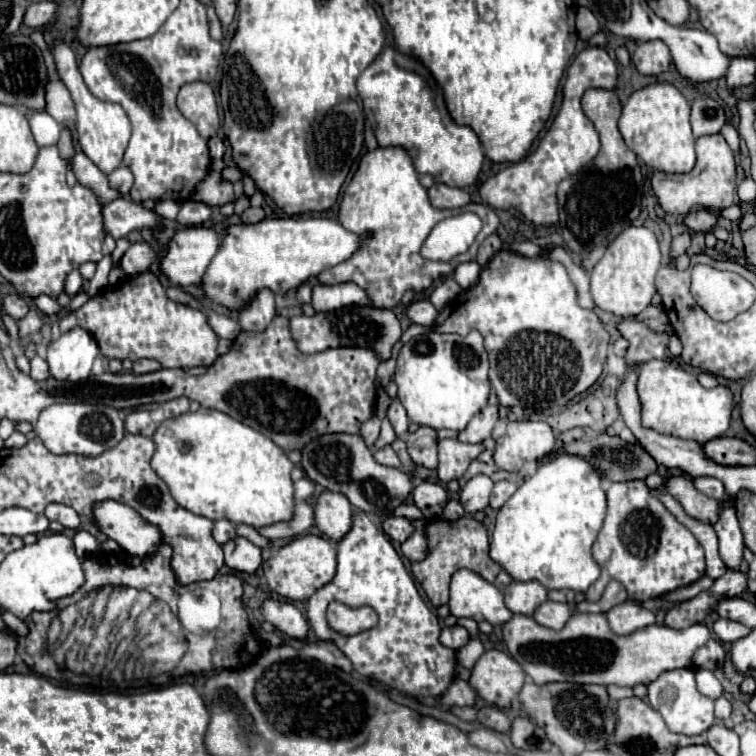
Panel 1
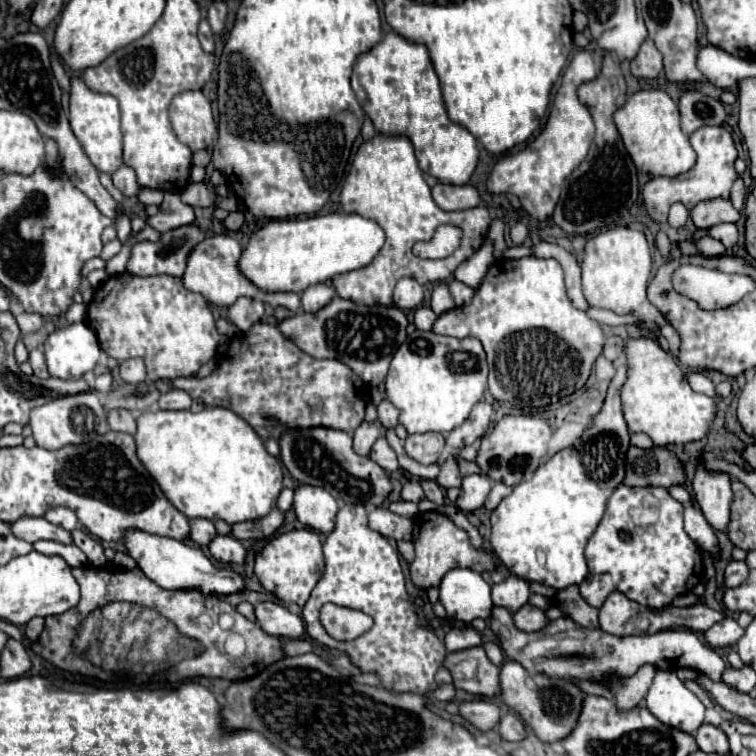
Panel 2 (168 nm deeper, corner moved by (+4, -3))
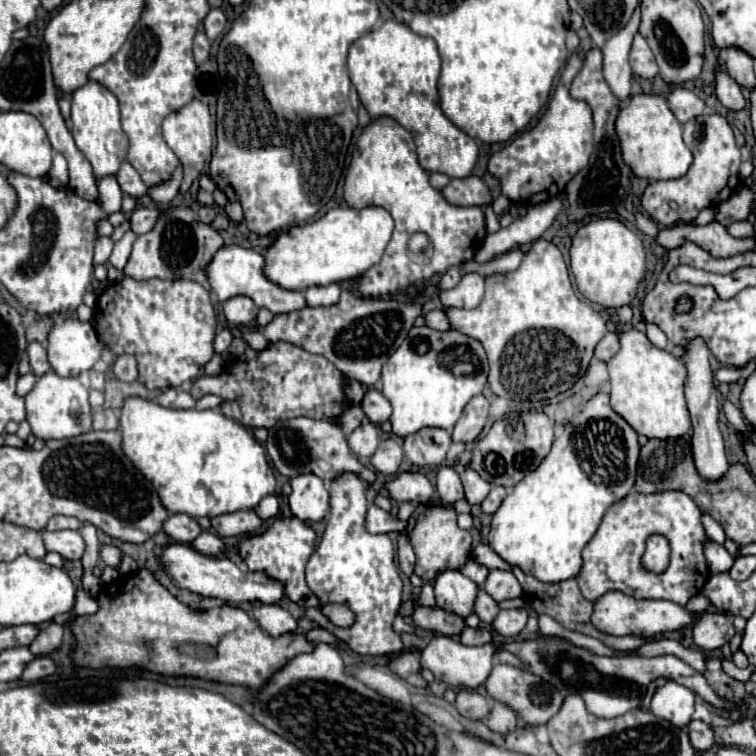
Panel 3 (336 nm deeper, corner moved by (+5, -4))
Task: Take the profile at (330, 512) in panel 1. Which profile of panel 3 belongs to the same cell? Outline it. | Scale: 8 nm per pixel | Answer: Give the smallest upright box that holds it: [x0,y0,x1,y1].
[288,474,330,522]

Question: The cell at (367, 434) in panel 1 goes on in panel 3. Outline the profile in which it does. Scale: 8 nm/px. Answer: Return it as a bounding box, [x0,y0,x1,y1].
[348,422,380,460]

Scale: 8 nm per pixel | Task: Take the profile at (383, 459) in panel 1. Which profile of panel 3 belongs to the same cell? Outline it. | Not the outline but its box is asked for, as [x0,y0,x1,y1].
[370,438,404,474]

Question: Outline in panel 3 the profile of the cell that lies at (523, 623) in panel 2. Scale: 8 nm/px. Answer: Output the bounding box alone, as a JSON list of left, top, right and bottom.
[492,608,528,636]

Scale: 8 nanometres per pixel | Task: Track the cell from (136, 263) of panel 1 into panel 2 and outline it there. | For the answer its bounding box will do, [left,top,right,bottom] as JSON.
[127,223,205,277]

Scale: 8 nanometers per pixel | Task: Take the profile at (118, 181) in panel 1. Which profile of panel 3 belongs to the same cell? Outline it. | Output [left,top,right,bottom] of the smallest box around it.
[116,162,148,198]

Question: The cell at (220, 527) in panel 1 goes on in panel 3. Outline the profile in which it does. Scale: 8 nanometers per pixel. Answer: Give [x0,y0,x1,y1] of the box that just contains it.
[164,514,202,544]

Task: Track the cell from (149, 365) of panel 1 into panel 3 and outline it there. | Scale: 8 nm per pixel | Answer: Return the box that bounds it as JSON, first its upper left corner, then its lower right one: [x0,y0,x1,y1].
[112,354,138,382]

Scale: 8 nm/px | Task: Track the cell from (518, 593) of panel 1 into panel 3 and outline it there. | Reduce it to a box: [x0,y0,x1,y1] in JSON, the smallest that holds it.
[484,570,522,600]

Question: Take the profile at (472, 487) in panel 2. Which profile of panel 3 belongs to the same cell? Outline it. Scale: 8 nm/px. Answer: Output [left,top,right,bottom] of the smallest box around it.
[460,468,490,506]

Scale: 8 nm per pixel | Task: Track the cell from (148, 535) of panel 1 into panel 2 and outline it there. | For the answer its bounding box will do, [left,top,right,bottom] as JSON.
[125,529,247,595]

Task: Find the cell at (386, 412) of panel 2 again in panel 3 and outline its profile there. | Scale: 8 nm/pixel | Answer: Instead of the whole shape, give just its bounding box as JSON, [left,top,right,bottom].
[362,390,392,424]

